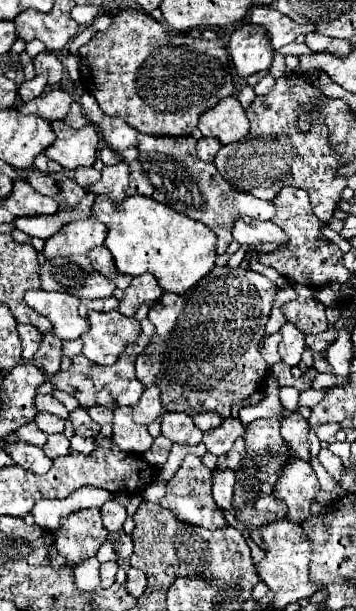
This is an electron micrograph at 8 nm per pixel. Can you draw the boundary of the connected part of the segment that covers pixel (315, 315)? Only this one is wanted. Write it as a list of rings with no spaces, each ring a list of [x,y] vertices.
[[[292,300],[284,304],[284,316],[304,334],[318,334],[328,328],[326,306],[318,300]]]

